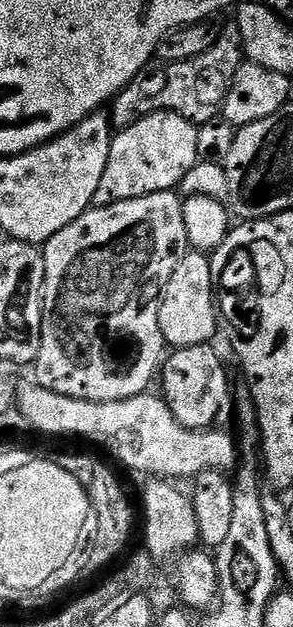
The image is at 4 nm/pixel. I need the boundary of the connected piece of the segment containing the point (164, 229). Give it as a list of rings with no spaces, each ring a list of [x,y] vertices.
[[[176,191],[156,192],[147,194],[143,198],[131,198],[127,202],[115,202],[106,208],[92,207],[71,226],[59,230],[55,238],[51,238],[43,246],[45,257],[45,290],[41,302],[41,349],[35,361],[37,368],[36,383],[42,388],[51,390],[55,394],[63,394],[67,398],[76,400],[90,400],[91,402],[115,402],[136,396],[144,396],[150,391],[149,383],[158,379],[167,356],[167,345],[163,334],[159,330],[159,306],[161,292],[167,286],[171,274],[175,274],[175,266],[190,251],[187,238],[187,225],[183,222],[183,200]]]

